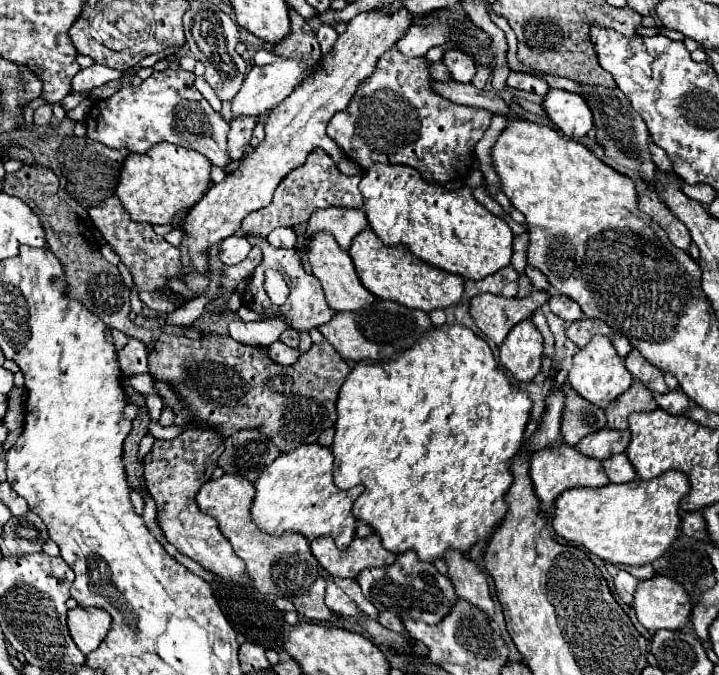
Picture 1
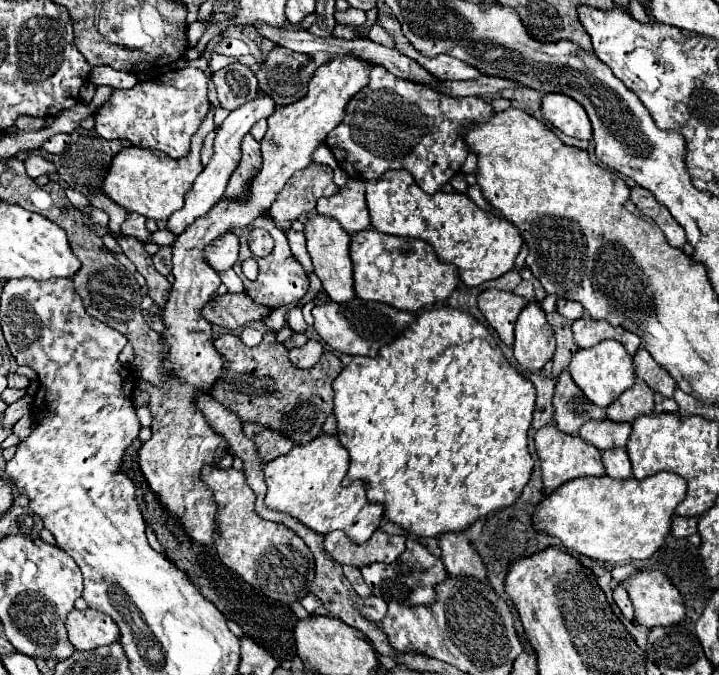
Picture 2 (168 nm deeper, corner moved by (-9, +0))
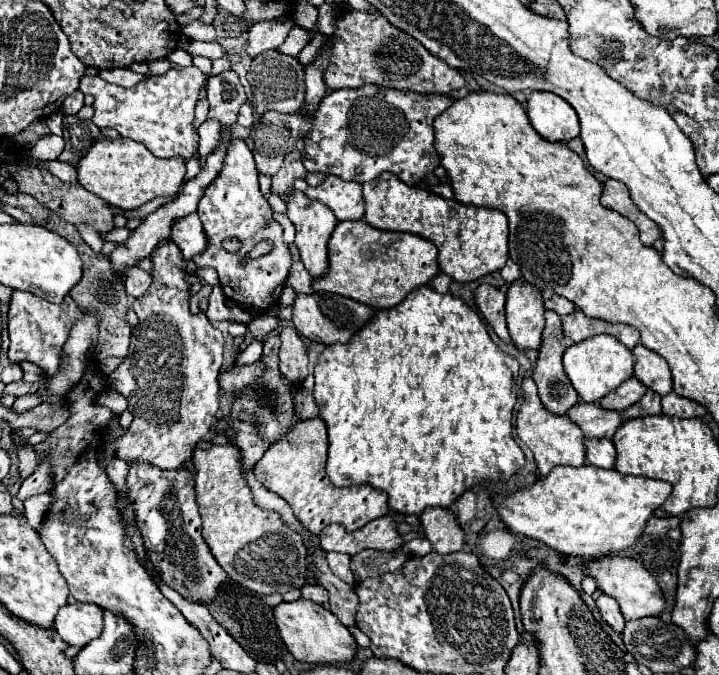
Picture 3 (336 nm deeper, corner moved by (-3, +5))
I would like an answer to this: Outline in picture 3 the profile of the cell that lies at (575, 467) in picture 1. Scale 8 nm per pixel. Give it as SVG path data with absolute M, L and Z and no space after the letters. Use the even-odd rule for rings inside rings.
M532 378L522 380L522 390L524 390L526 402L522 404L522 408L518 412L516 434L534 452L540 476L548 476L548 472L554 466L582 466L586 462L586 448L584 448L582 430L574 422L570 422L568 416L550 414L542 406L542 402L540 402L540 398L536 394L536 386L534 386Z

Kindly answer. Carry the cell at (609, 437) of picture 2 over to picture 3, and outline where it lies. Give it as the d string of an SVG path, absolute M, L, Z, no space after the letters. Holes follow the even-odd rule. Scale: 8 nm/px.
M578 402L568 410L568 418L584 432L586 438L612 438L624 422L618 412L604 410L594 402Z

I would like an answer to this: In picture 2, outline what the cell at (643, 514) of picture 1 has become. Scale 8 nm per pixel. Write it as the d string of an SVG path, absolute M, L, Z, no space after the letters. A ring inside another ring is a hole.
M660 473L644 481L616 481L604 477L572 479L552 491L532 513L538 533L558 537L566 549L596 561L632 563L648 559L664 543L676 505L684 499L686 483L680 475Z

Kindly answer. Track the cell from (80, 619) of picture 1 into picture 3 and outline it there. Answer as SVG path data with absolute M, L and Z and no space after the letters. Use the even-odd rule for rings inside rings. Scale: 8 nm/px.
M66 604L58 610L54 628L60 638L70 646L86 646L102 634L104 610L96 604Z

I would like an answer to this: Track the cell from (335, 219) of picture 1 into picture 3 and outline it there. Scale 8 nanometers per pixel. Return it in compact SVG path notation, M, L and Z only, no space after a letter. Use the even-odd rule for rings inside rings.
M326 176L326 180L312 188L306 180L296 180L294 188L304 192L310 200L318 200L326 204L338 220L360 220L364 216L364 200L362 200L362 184L346 182L338 176Z

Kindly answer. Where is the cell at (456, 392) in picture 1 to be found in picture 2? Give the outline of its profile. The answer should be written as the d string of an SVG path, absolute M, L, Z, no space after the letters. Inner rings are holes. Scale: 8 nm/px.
M432 307L418 311L416 321L412 321L410 327L406 327L392 343L384 345L376 357L352 357L352 361L334 379L332 389L334 389L334 415L338 421L338 439L350 453L350 469L342 485L348 487L352 481L360 479L366 485L368 499L372 503L384 505L384 517L400 525L414 537L438 537L446 531L462 531L470 523L486 519L490 513L512 505L530 479L534 459L530 457L528 451L528 427L532 421L536 401L534 385L506 361L488 327L466 311L454 307Z

